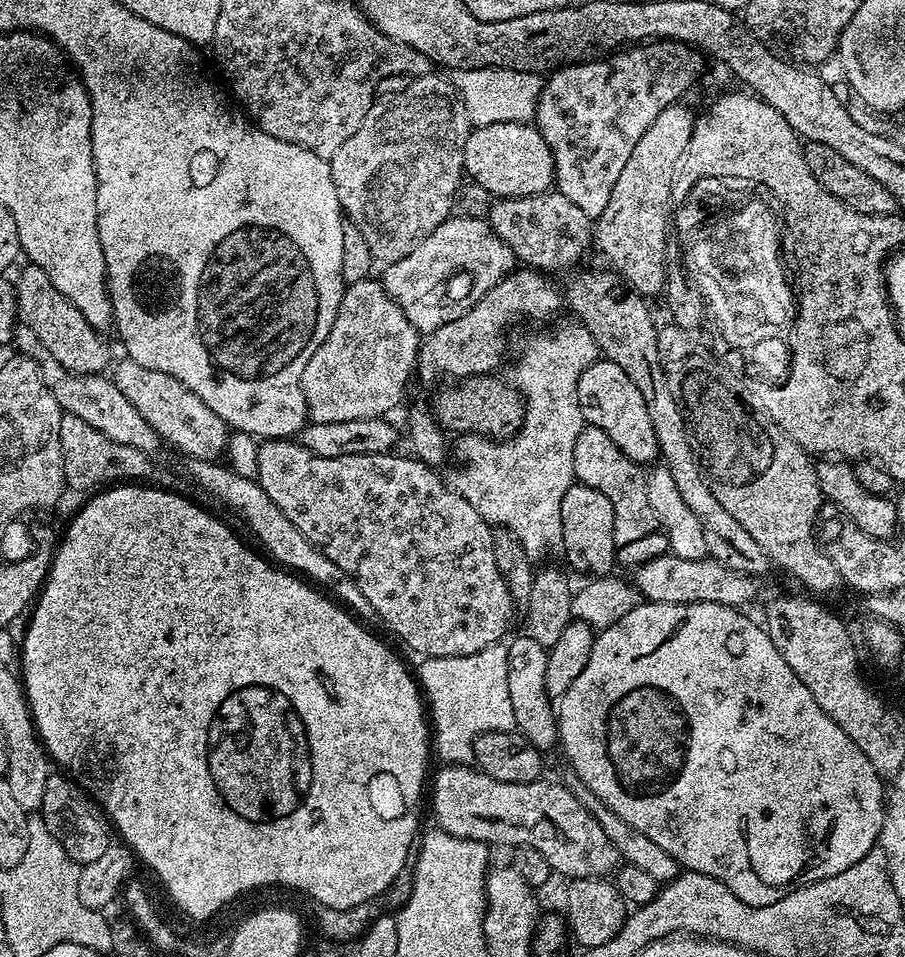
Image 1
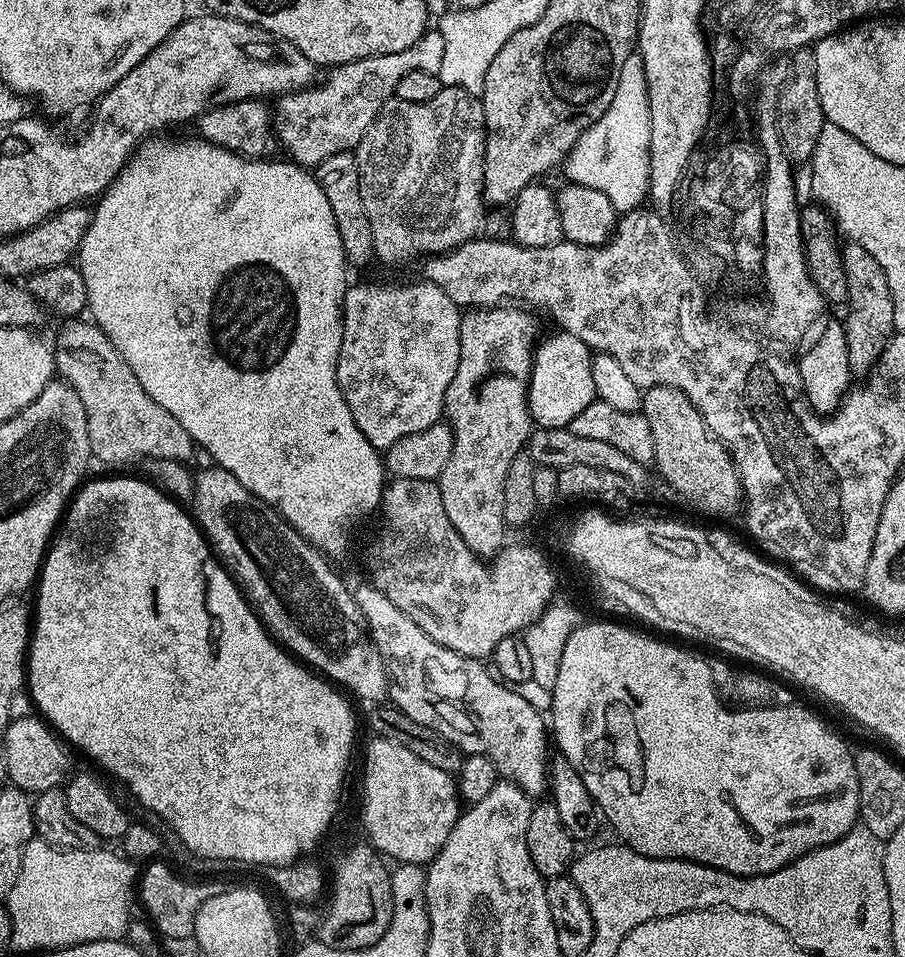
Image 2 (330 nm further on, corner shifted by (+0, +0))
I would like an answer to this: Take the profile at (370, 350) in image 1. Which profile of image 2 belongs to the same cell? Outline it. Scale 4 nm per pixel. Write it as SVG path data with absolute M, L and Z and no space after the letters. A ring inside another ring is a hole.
M427 282L420 284L356 284L353 283L344 295L344 325L342 326L342 346L338 350L338 366L336 381L342 390L342 398L346 398L346 406L350 406L350 414L354 414L354 422L358 422L358 430L366 434L366 438L377 450L386 450L398 442L398 438L406 438L406 434L418 434L418 430L426 430L426 426L441 423L444 416L444 399L446 390L450 390L450 382L454 380L454 370L458 370L458 350L460 349L461 309L438 286Z

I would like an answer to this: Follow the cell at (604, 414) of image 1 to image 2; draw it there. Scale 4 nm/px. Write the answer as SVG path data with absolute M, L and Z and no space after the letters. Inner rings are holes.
M563 330L553 331L553 336L548 336L539 341L532 358L532 375L528 377L528 409L532 415L533 425L540 428L568 428L586 406L590 406L596 399L594 388L594 374L592 373L593 349L582 342L582 338L574 338L574 334Z

